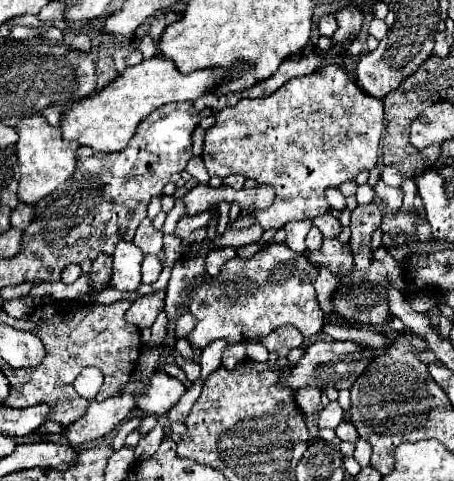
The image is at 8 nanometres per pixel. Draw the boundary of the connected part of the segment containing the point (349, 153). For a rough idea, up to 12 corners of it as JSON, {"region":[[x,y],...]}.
{"region":[[242,98],[204,134],[208,174],[274,188],[254,222],[328,212],[378,162],[382,100],[264,116]]}

